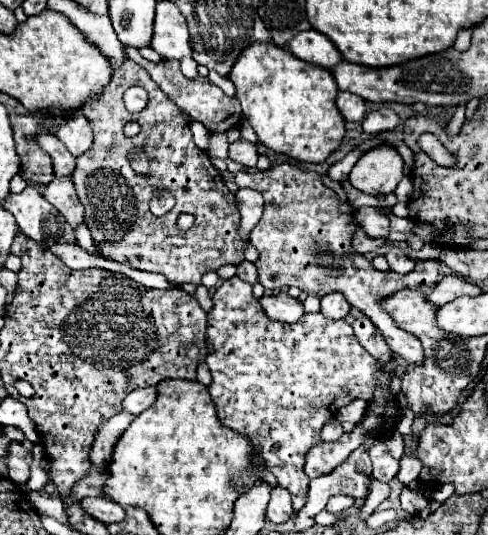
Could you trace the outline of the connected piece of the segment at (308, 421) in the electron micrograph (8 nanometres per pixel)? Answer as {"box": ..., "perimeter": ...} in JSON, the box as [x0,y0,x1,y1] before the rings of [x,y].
{"box":[206,277,376,511],"perimeter":[[[238,277],[224,281],[216,289],[212,301],[214,307],[208,315],[208,343],[214,345],[216,351],[206,357],[206,365],[212,373],[208,393],[216,407],[216,415],[222,425],[250,439],[250,445],[260,451],[266,467],[276,477],[278,487],[290,491],[292,507],[298,511],[308,497],[310,479],[302,473],[302,461],[308,449],[322,441],[320,429],[342,405],[354,399],[370,401],[376,361],[370,359],[370,353],[364,351],[344,319],[332,321],[322,313],[308,313],[296,323],[270,321],[262,313],[258,299],[252,295],[252,285]]]}

